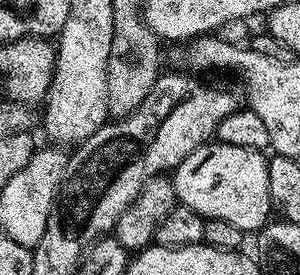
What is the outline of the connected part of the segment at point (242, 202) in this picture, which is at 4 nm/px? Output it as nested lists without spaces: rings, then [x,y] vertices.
[[[214,141],[195,148],[172,171],[171,177],[180,205],[191,208],[206,220],[223,220],[240,230],[257,232],[271,218],[268,171],[269,158],[262,151]]]

